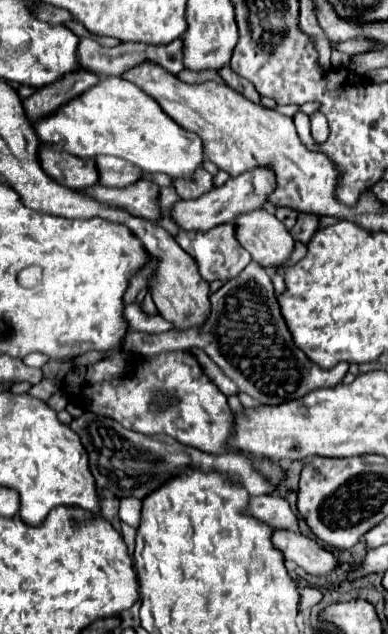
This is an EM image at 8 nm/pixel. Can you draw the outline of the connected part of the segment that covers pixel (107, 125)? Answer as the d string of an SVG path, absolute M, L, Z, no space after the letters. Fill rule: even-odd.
M119 76L103 78L85 94L69 100L69 104L53 114L35 120L31 126L45 146L59 146L75 156L117 156L137 164L147 174L165 172L171 178L191 176L203 162L199 136L181 128L149 94Z

